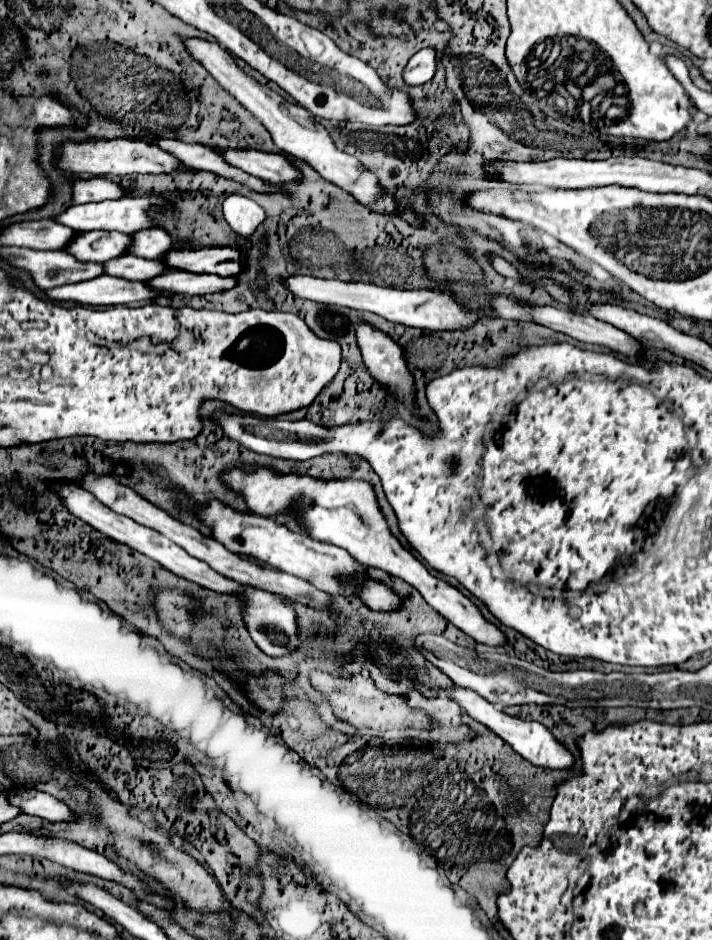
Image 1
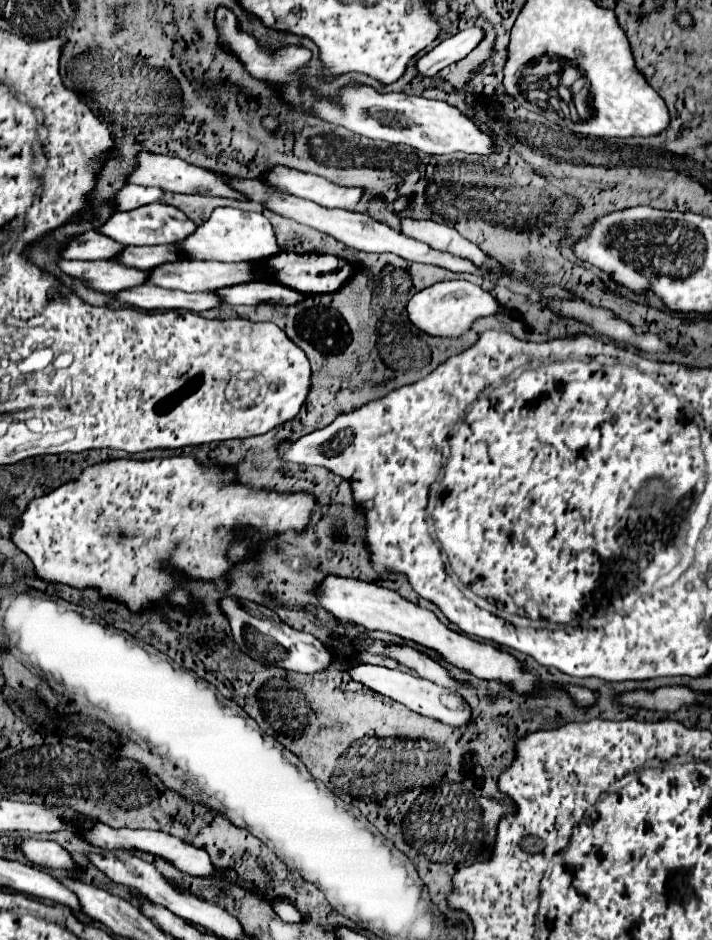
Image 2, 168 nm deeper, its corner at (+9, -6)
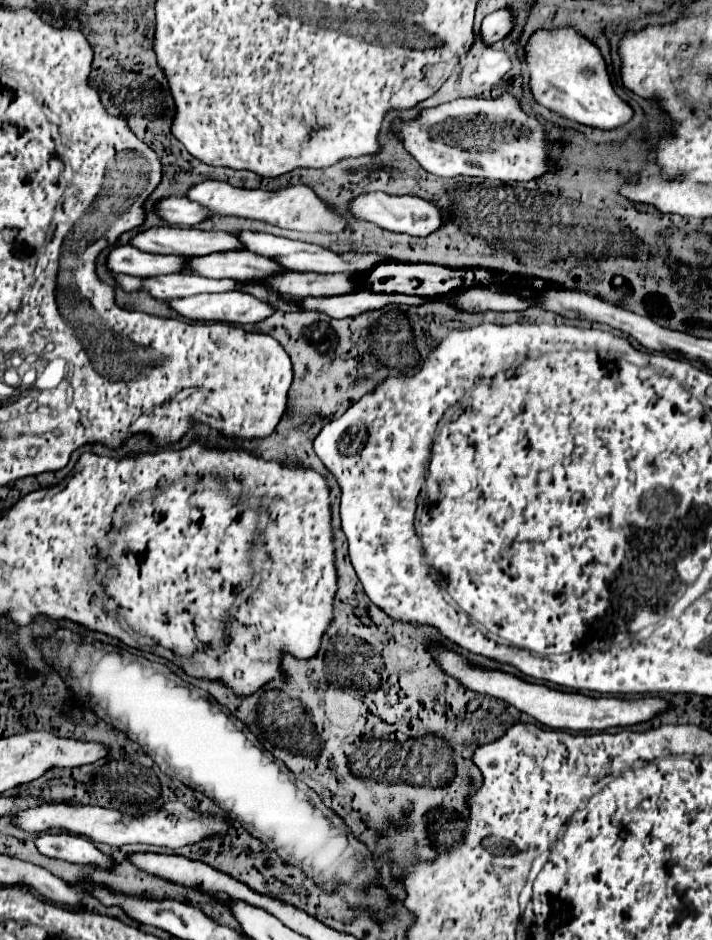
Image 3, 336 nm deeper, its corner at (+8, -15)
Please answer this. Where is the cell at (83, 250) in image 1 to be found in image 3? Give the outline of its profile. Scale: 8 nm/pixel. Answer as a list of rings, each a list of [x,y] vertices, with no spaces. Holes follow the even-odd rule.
[[[221,251],[203,257],[189,257],[185,263],[187,273],[211,279],[257,279],[271,275],[281,267],[269,257],[251,251]]]

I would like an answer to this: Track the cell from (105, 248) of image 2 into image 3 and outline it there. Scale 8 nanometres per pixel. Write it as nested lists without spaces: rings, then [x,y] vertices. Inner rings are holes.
[[[115,245],[107,255],[107,269],[137,277],[153,277],[167,273],[183,273],[185,257],[177,255],[151,255],[137,251],[131,245]]]

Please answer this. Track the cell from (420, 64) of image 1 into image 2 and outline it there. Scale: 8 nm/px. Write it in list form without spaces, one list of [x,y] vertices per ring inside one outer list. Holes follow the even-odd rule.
[[[468,28],[468,30],[458,32],[456,36],[440,42],[432,52],[422,56],[416,64],[418,72],[424,76],[434,76],[442,68],[468,56],[482,42],[482,38],[484,38],[482,28]]]

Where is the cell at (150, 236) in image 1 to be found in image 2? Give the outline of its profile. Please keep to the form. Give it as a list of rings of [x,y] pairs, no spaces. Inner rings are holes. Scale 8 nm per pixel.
[[[216,208],[208,222],[204,222],[194,234],[178,242],[184,254],[188,252],[192,260],[220,260],[220,262],[258,262],[280,254],[274,228],[264,214],[242,212],[236,208]]]

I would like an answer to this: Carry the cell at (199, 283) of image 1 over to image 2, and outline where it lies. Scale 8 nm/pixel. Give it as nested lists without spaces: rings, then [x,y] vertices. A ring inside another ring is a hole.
[[[248,282],[248,284],[238,284],[232,288],[222,288],[216,290],[216,294],[236,306],[236,304],[264,304],[264,302],[276,302],[276,304],[296,304],[300,298],[308,298],[308,294],[300,294],[298,290],[280,286],[276,282]]]

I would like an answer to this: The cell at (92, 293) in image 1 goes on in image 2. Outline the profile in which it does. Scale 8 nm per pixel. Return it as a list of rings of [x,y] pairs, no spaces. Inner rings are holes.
[[[144,284],[132,290],[122,290],[114,294],[114,298],[142,310],[190,310],[196,314],[212,310],[222,304],[220,296],[214,292],[188,294],[182,290],[166,290],[152,284]]]

